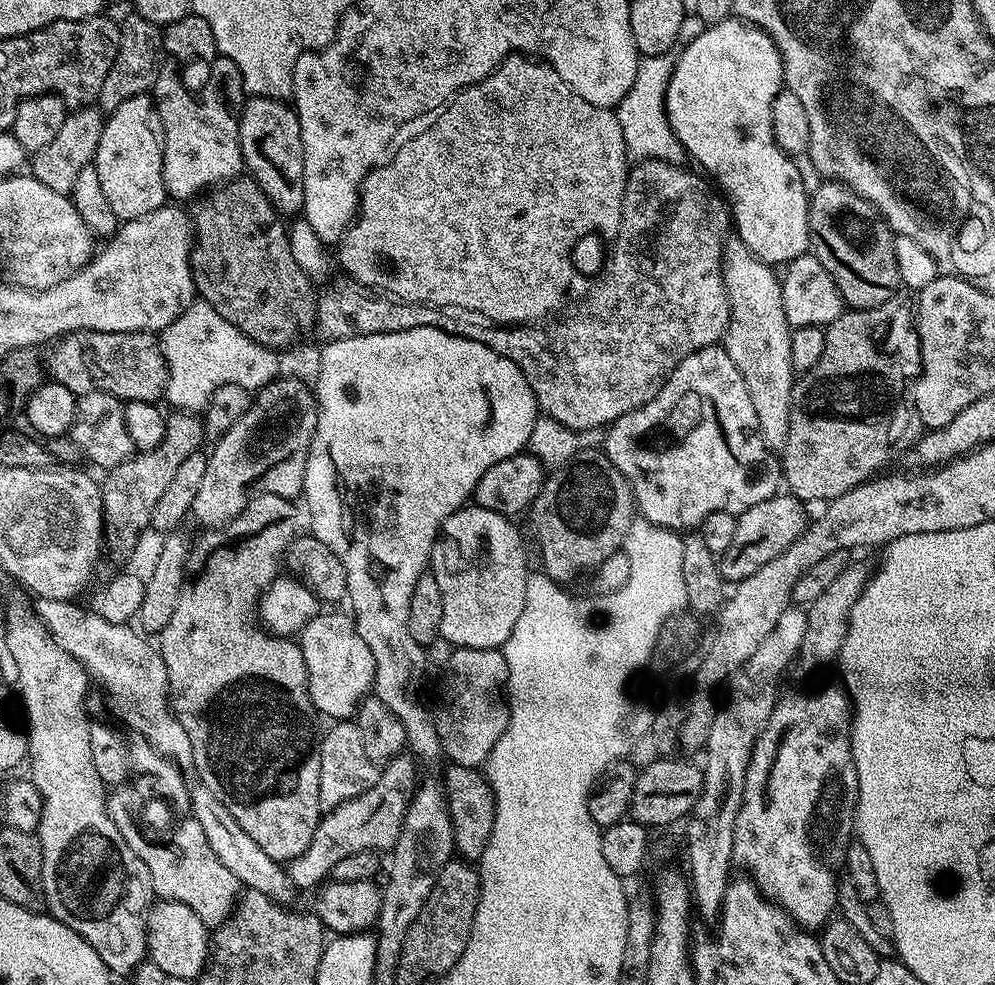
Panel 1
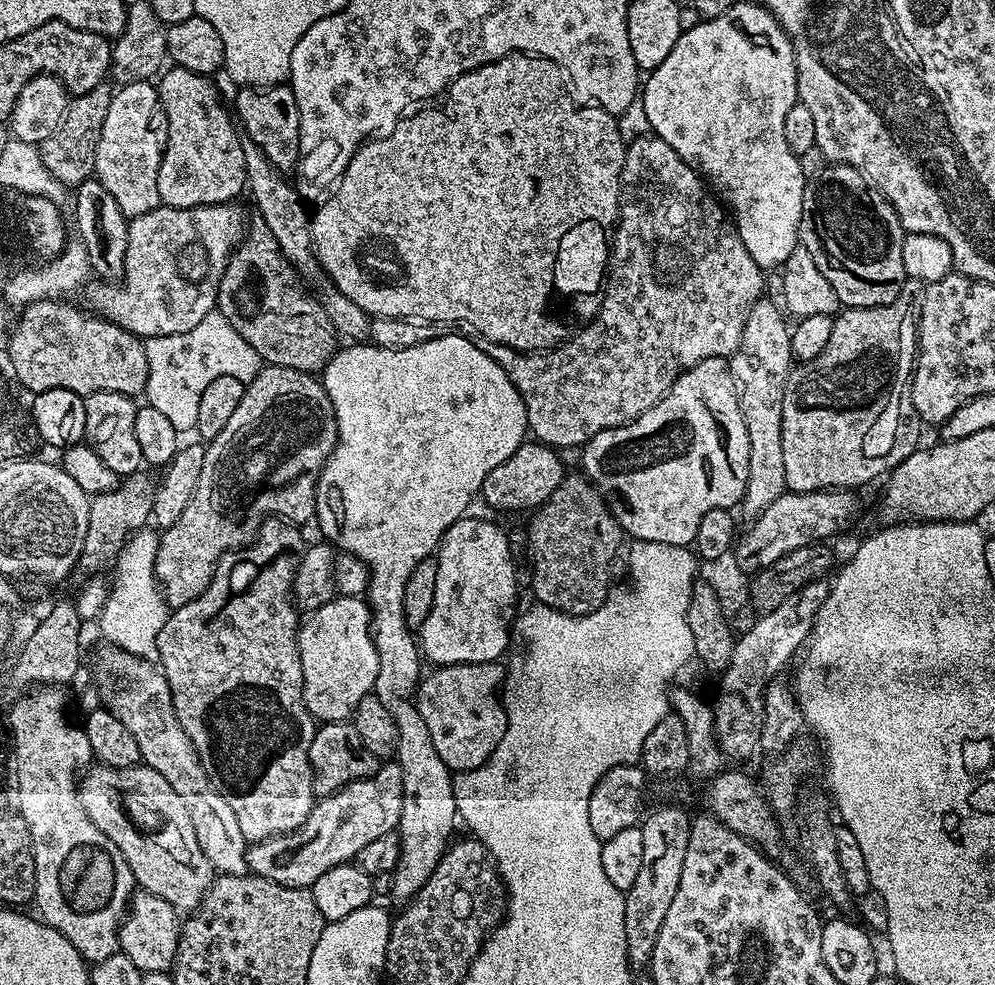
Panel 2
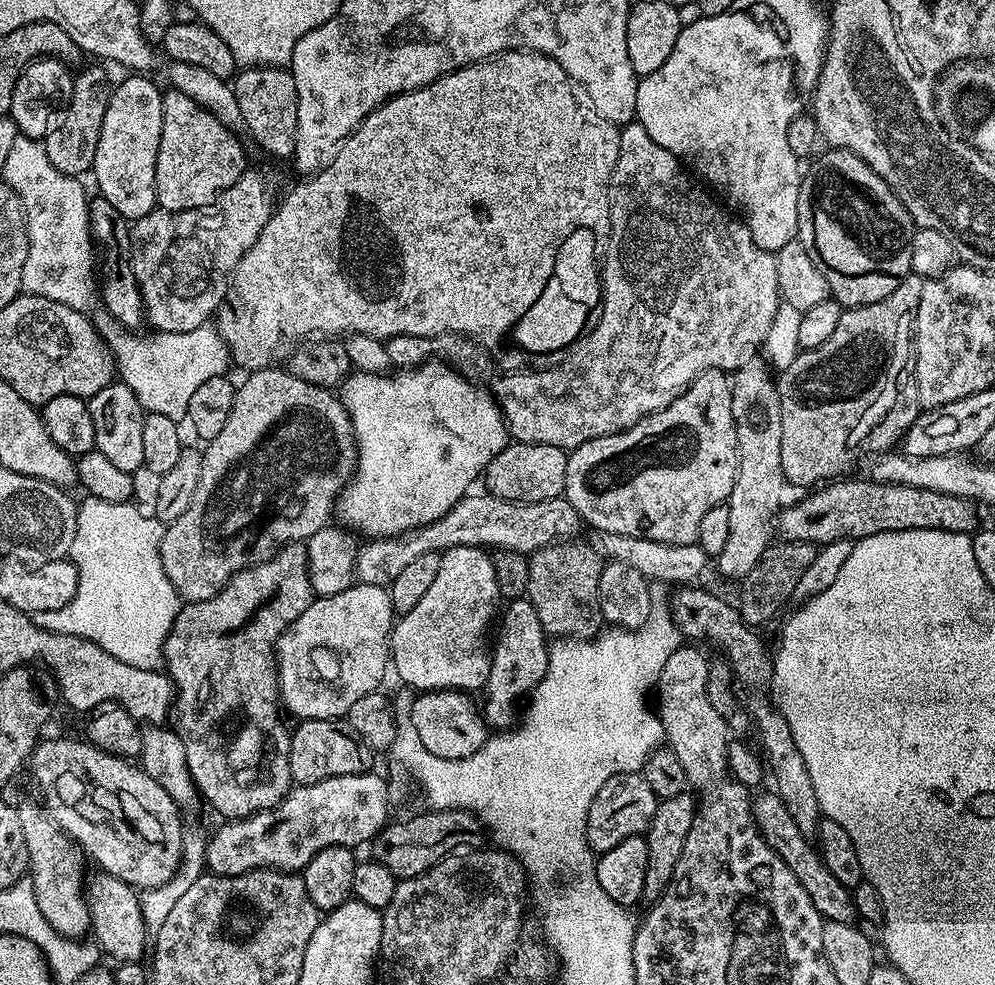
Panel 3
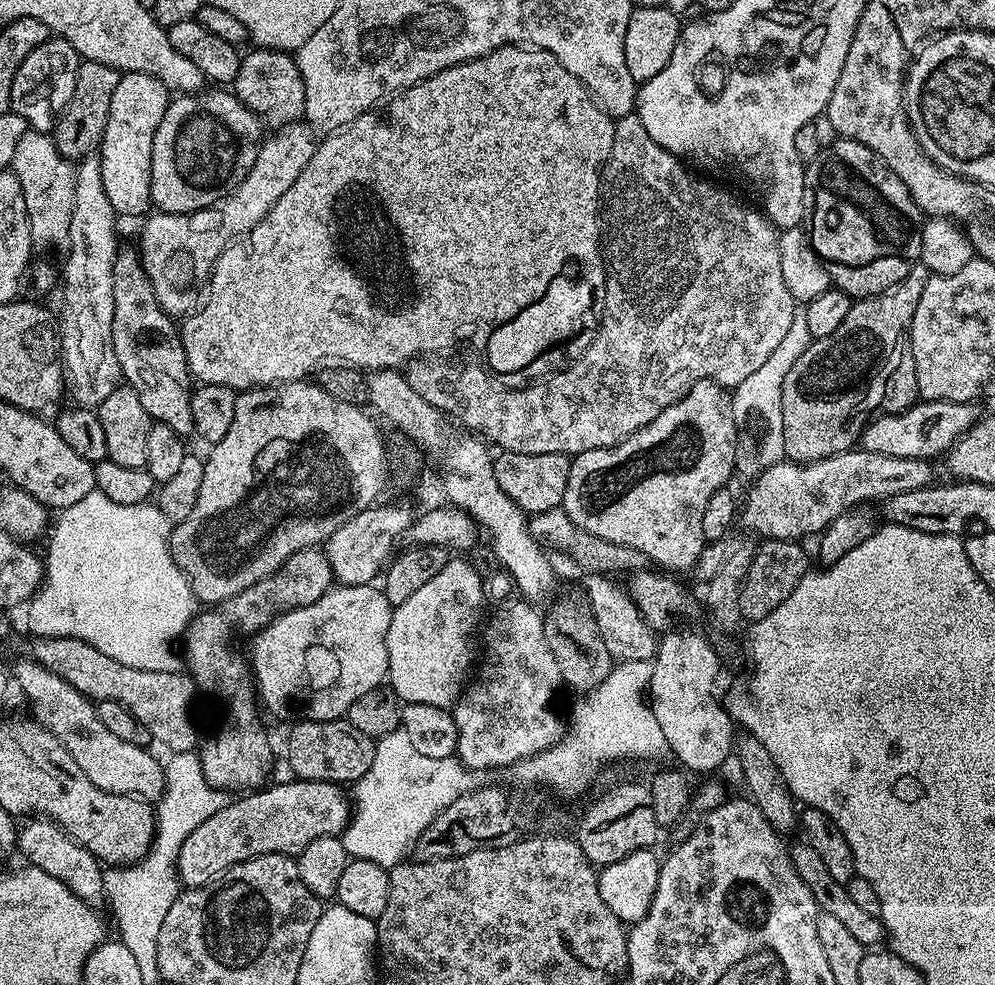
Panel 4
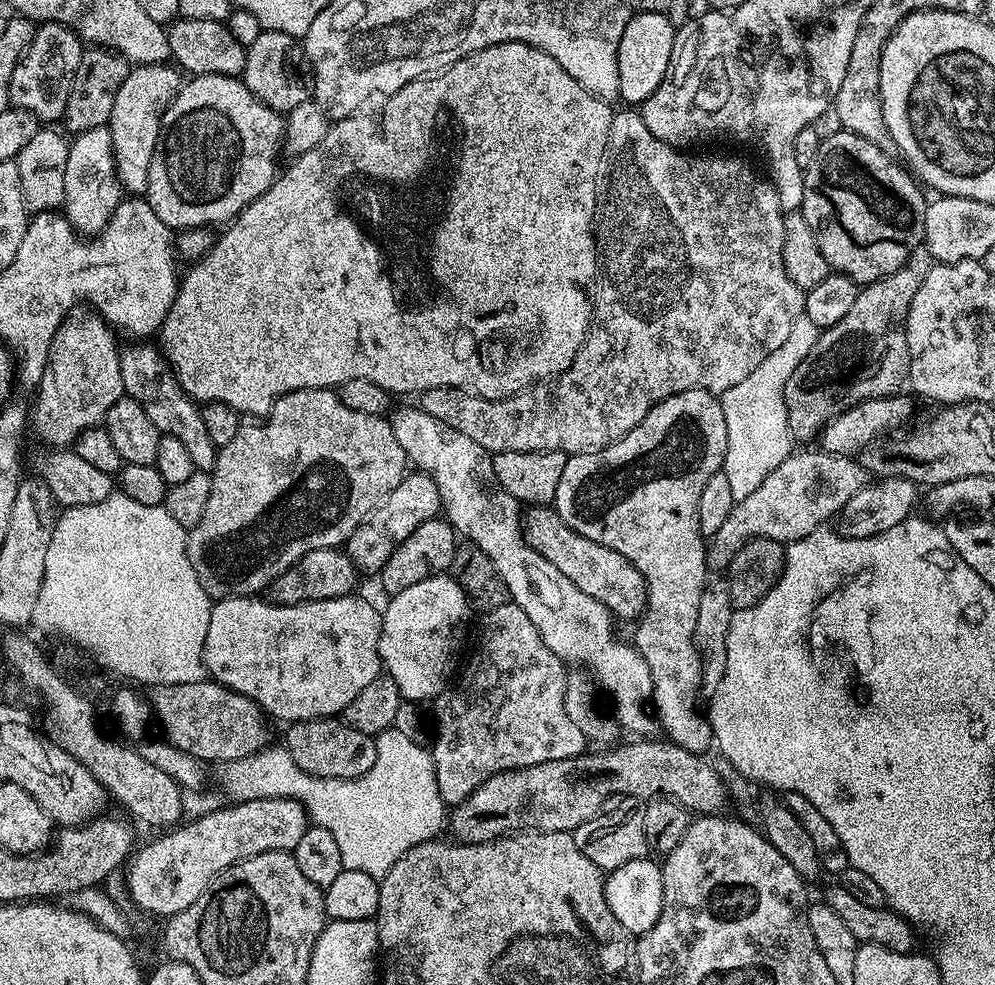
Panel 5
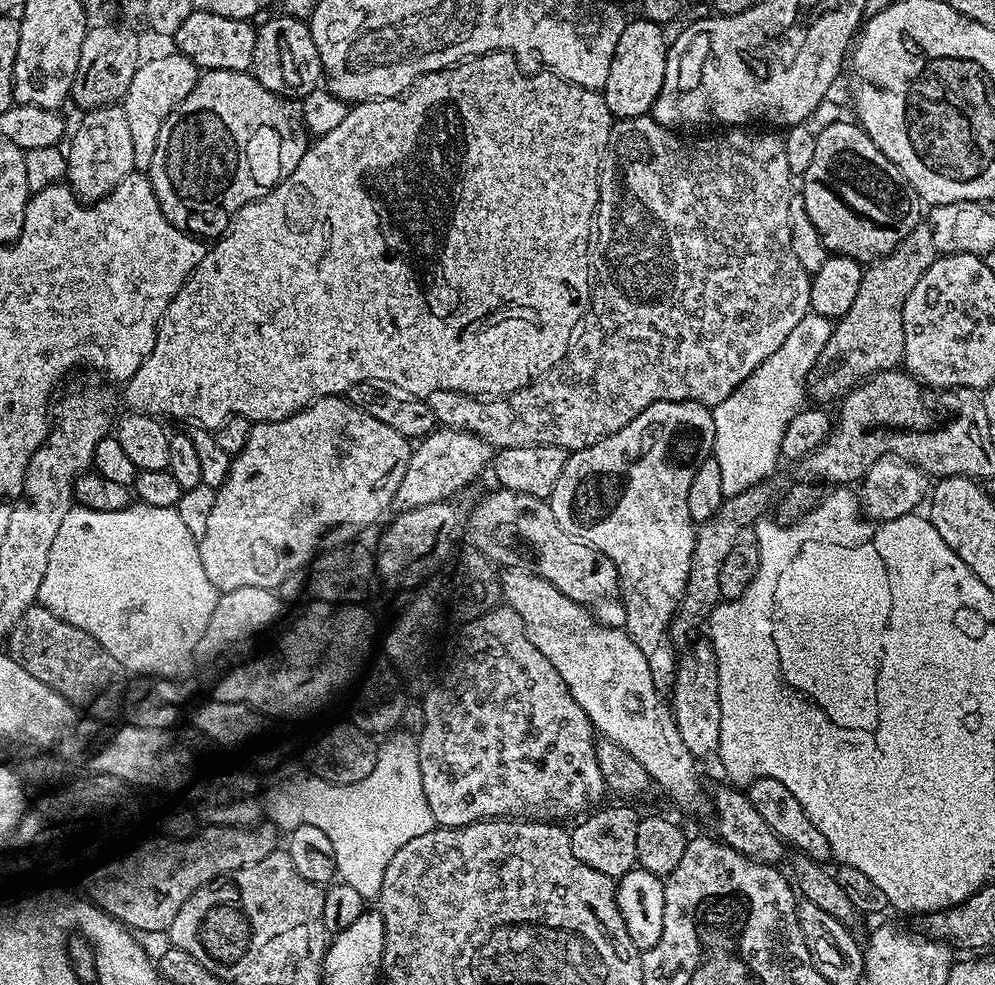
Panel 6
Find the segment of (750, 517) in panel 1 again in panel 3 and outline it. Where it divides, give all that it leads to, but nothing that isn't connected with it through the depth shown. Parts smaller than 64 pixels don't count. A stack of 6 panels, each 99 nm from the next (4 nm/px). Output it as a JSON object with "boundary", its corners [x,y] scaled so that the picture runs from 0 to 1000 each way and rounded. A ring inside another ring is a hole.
{"boundary":[[[856,485],[813,498],[809,503],[813,504],[801,512],[793,511],[782,524],[783,543],[785,540],[788,548],[827,554],[843,548],[859,550],[878,542],[903,538],[955,538],[974,542],[982,539],[983,516],[976,508],[939,497],[927,497],[923,493],[887,491],[875,485],[852,486]]]}

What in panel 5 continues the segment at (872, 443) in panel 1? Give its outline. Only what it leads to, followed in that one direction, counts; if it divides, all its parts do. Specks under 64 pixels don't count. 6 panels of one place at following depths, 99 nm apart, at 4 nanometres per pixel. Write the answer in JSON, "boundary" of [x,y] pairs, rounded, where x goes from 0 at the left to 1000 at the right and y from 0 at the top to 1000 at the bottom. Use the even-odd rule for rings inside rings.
{"boundary":[[[926,250],[919,253],[909,271],[864,292],[857,313],[848,320],[846,327],[838,327],[838,331],[825,336],[814,359],[806,363],[802,376],[798,376],[798,380],[794,380],[794,388],[790,388],[789,408],[795,446],[819,448],[842,420],[854,416],[859,410],[865,410],[867,406],[902,401],[908,395],[905,393],[910,393],[913,384],[911,323],[915,307],[919,307],[919,298],[923,298],[923,290],[927,290],[927,282],[935,278],[938,267],[933,252]]]}

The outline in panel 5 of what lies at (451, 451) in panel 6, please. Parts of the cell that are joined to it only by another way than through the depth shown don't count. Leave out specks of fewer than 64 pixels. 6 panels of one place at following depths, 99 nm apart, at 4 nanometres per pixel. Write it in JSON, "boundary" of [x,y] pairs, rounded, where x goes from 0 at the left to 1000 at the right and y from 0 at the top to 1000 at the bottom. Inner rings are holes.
{"boundary":[[[411,478],[406,488],[382,509],[374,523],[358,535],[348,553],[350,565],[363,582],[381,582],[388,575],[392,562],[396,562],[396,558],[400,558],[400,554],[404,554],[404,550],[408,550],[408,546],[412,546],[412,542],[424,534],[424,530],[439,527],[443,520],[438,490],[424,478]]]}

